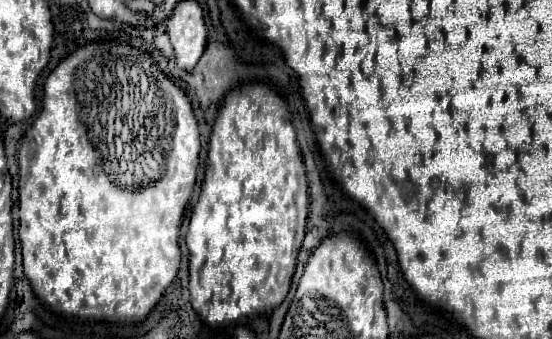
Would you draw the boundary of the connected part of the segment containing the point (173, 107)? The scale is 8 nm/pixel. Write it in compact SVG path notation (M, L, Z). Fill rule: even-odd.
M92 41L88 45L78 47L68 57L64 57L54 71L44 81L44 97L42 109L36 115L32 127L20 137L16 145L16 161L18 161L18 215L20 229L18 237L22 243L24 257L24 275L32 283L34 293L52 309L62 311L70 317L78 319L96 319L96 321L144 321L158 299L164 295L166 287L172 285L180 265L180 247L178 247L178 231L184 217L186 203L192 195L196 171L198 171L198 153L200 153L200 133L194 117L192 103L188 95L172 83L162 71L152 67L152 55L118 41Z

